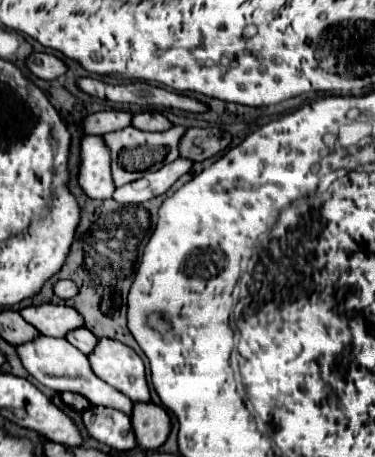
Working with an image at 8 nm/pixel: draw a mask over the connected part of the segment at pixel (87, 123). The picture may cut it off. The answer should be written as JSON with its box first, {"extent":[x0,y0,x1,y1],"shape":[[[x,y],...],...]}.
{"extent":[80,111,132,135],"shape":[[[100,111],[100,113],[88,115],[80,127],[84,135],[104,135],[104,133],[128,127],[130,119],[132,115],[124,111]]]}

